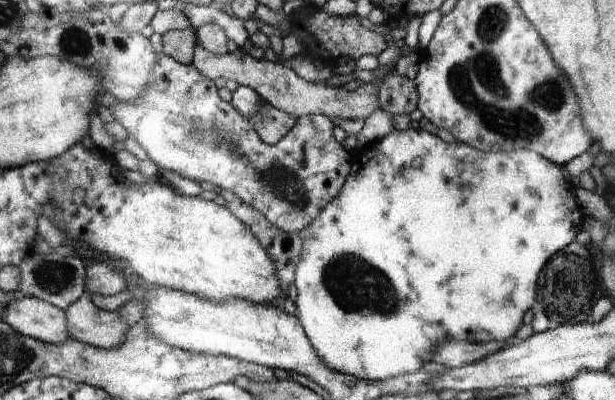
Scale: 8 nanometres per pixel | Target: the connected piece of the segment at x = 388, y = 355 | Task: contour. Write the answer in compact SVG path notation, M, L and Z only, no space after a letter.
M408 128L407 130L394 130L389 133L386 137L383 137L377 143L372 143L366 146L359 146L355 150L349 152L349 165L351 165L349 176L345 179L345 184L341 187L341 191L337 193L337 197L325 205L325 209L305 227L298 232L299 239L301 239L301 251L299 251L299 256L297 257L297 266L295 267L295 279L293 279L295 287L297 288L297 301L295 305L297 307L295 315L297 315L307 338L315 353L321 357L321 361L333 369L333 371L341 371L346 375L351 375L357 377L358 379L367 380L383 380L389 377L396 377L397 375L406 375L407 373L414 373L415 371L422 370L422 365L425 362L429 362L431 353L435 351L437 343L442 340L457 339L457 341L469 341L477 343L487 343L489 341L499 341L499 343L507 344L514 338L517 329L521 327L523 321L523 315L529 308L534 308L537 306L537 277L539 277L539 271L545 267L545 263L549 261L549 257L553 257L557 251L563 251L565 247L571 245L575 242L575 237L577 237L577 232L581 229L582 225L585 223L585 218L587 217L586 210L580 205L577 205L575 201L575 194L573 190L573 185L561 172L561 169L557 167L552 161L545 159L542 155L535 153L531 150L509 150L509 153L483 153L483 151L477 151L465 143L445 143L438 136L431 135L427 131L415 130L413 128Z

